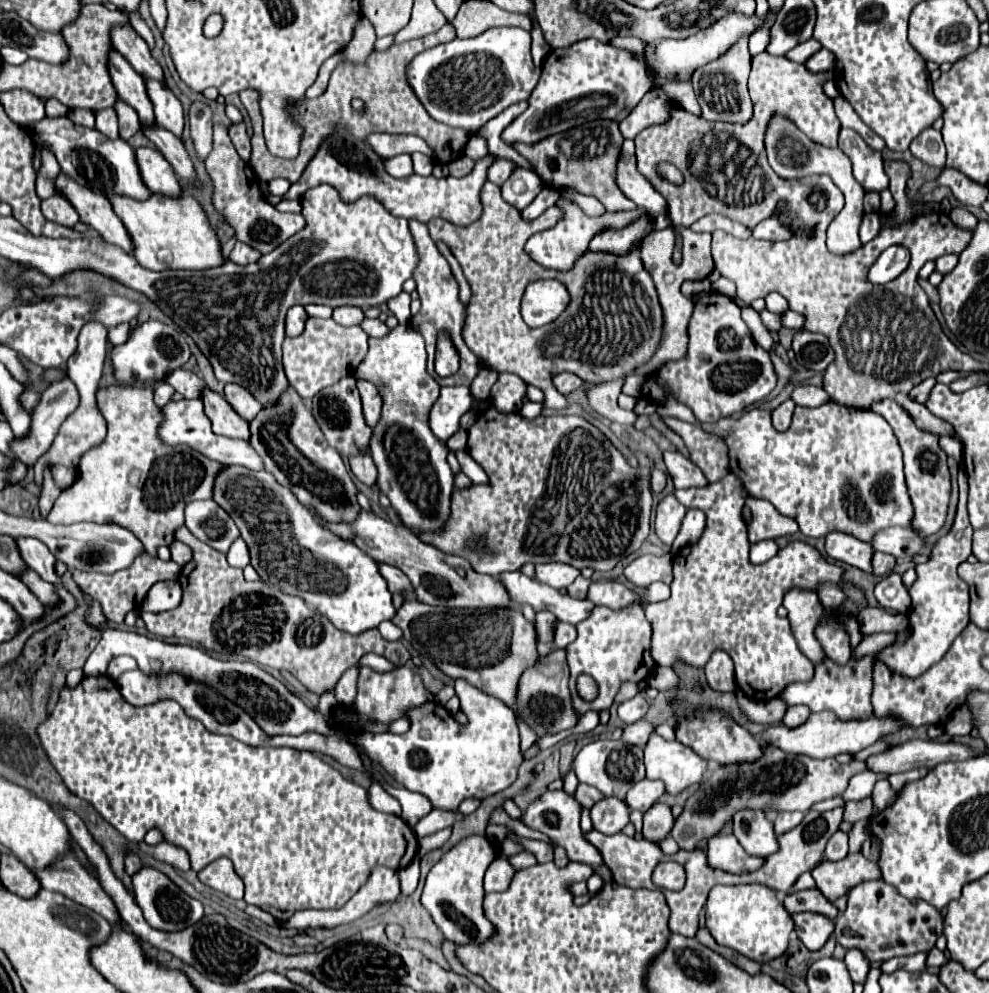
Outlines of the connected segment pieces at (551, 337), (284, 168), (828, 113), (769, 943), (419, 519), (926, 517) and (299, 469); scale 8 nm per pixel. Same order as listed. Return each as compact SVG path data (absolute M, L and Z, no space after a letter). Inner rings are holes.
M486 183L482 187L480 203L482 203L482 217L478 221L466 225L466 227L454 225L454 223L450 223L446 219L440 219L440 217L430 219L430 223L426 223L426 227L430 231L430 237L436 243L438 241L446 243L450 247L452 255L462 265L464 277L468 279L468 285L470 285L470 291L472 291L472 297L466 305L466 323L464 323L462 337L464 337L464 343L470 347L470 351L474 355L478 355L478 359L482 359L482 363L486 367L490 367L494 371L500 371L500 373L502 371L516 373L528 385L534 385L534 387L542 389L544 391L544 409L566 409L568 407L566 399L552 385L552 375L554 373L572 371L572 373L580 375L582 381L586 381L590 385L598 385L598 383L620 379L626 373L634 371L636 367L648 363L648 359L660 347L662 329L664 329L664 315L662 315L662 307L660 307L660 301L658 301L656 287L654 287L650 275L646 273L646 269L642 267L640 247L632 249L630 255L622 257L622 273L620 271L608 271L610 269L610 255L588 253L588 255L582 255L582 259L578 259L578 263L574 265L574 271L566 271L566 275L562 275L562 271L550 271L546 267L538 267L524 253L524 243L534 233L550 229L558 221L558 209L556 207L546 209L534 221L522 221L520 211L514 209L512 205L508 205L502 199L500 189L492 183ZM538 279L558 279L560 283L564 283L568 287L572 301L570 301L568 309L554 323L550 323L546 327L540 327L540 329L530 329L524 323L522 315L520 315L520 299L524 295L526 285L532 283L532 281L538 281ZM580 313L588 315L594 325L584 321L584 315L580 315ZM598 323L602 323L602 325L606 323L606 331L620 329L620 323L622 323L622 335L608 335L606 333L606 339L604 339Z
M408 41L402 45L390 45L386 51L372 51L364 63L340 63L328 83L328 89L324 91L322 97L316 99L304 99L296 111L294 119L302 125L304 135L300 143L300 153L296 159L278 159L270 155L264 135L262 135L262 113L260 113L260 99L256 91L242 91L240 101L246 107L252 125L254 125L254 135L252 135L252 155L250 155L250 167L258 175L260 181L270 181L274 177L284 177L290 183L296 183L308 165L308 161L314 157L318 151L318 143L330 135L330 131L338 127L346 127L348 131L354 131L358 139L366 139L368 133L372 131L384 131L384 133L414 133L422 137L434 151L436 151L436 161L438 163L450 163L454 157L462 155L469 135L466 131L442 125L430 117L427 111L418 103L416 95L412 95L410 85L406 83L406 65L416 57L416 41ZM360 99L364 101L362 111L352 111L350 101Z
M764 51L752 59L752 73L748 79L748 91L750 91L752 107L754 107L752 119L746 123L722 123L722 127L718 125L718 129L724 133L732 133L754 155L762 155L766 123L772 113L782 113L788 119L794 119L798 129L804 131L814 143L820 143L826 147L836 147L840 121L834 113L832 101L826 99L826 95L822 91L822 83L830 77L832 77L832 73L810 75L810 71L806 71L804 65L788 61L786 57L774 57Z
M754 883L754 885L718 885L710 891L708 901L706 901L706 927L710 931L710 935L716 939L718 945L726 945L734 951L738 951L740 955L762 963L766 959L768 953L768 961L780 957L786 949L788 949L788 939L792 933L792 917L790 913L784 909L784 903L778 899L778 893L772 891L770 887L762 885L762 883Z
M398 325L386 337L370 339L370 349L354 371L354 377L374 383L384 401L382 417L372 429L368 443L370 455L378 467L376 487L390 499L394 511L408 527L438 531L448 519L454 473L446 461L446 445L434 437L428 423L440 387L426 373L424 337L410 325Z
M882 399L874 405L868 407L868 411L874 411L882 415L888 425L892 427L900 449L904 453L904 475L906 475L906 485L908 485L908 495L912 499L914 507L914 517L910 527L916 529L922 537L930 537L936 533L946 519L946 509L948 509L948 499L950 499L950 473L948 473L948 463L946 463L946 453L938 445L938 435L918 429L912 415L900 407L894 399Z
M288 387L278 401L264 407L250 421L248 443L262 455L266 471L270 471L278 483L288 487L302 505L312 507L322 521L354 521L358 517L360 505L356 501L356 485L338 451L326 443L308 403L294 387Z

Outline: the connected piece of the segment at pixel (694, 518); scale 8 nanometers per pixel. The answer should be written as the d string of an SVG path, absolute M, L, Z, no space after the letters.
M690 509L682 521L682 529L672 545L672 553L678 553L678 549L686 547L688 543L696 543L704 531L706 523L706 517L702 511L698 509Z

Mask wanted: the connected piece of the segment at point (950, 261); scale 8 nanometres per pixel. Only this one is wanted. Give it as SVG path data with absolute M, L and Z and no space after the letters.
M944 255L944 257L938 257L938 261L936 261L936 271L942 273L942 275L946 275L946 273L950 273L950 271L956 267L956 261L958 261L956 255Z

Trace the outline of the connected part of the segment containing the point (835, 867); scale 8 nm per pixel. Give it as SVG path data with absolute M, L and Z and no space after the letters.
M850 853L842 861L820 863L812 871L812 877L816 881L816 887L830 903L846 895L858 883L882 879L878 865L874 861L868 861L862 853Z

